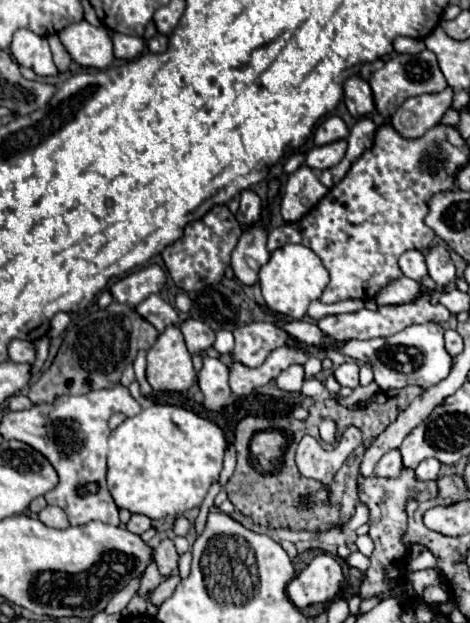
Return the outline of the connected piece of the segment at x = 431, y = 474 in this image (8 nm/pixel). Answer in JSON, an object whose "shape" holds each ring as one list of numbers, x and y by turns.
{"shape":[[435,458,423,460,415,468,415,480,419,480,419,482,423,482,423,480,437,480,439,478,439,468,441,468,441,464]]}

